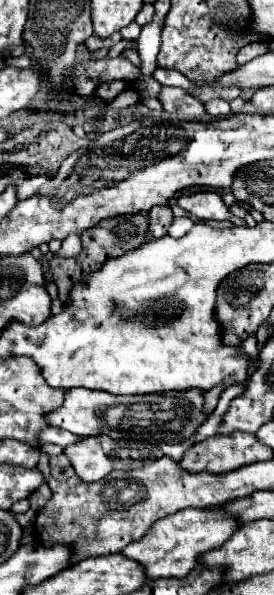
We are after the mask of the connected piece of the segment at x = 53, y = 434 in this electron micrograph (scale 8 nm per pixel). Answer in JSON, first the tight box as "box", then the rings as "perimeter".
{"box":[41,427,81,447],"perimeter":[[[49,427],[49,429],[45,429],[45,433],[41,433],[41,443],[55,443],[55,445],[67,447],[77,441],[81,441],[79,435],[65,431],[65,429],[57,429],[57,427]]]}

